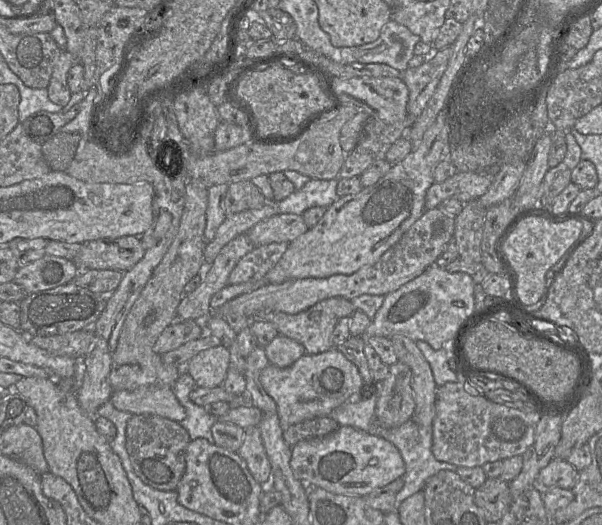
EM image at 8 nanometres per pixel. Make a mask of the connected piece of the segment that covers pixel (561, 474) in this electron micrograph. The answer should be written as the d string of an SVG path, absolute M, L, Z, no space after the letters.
M553 458L540 470L535 480L535 488L546 491L552 487L571 490L577 482L578 471L566 460Z

